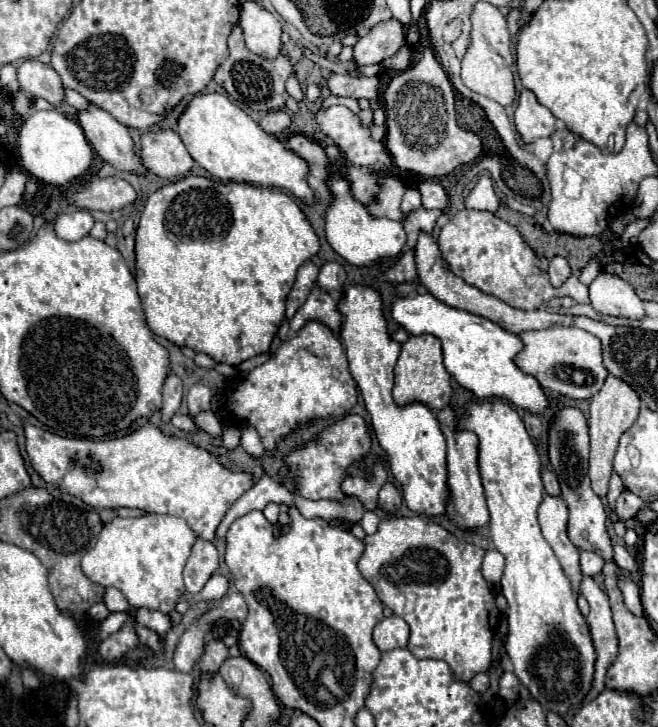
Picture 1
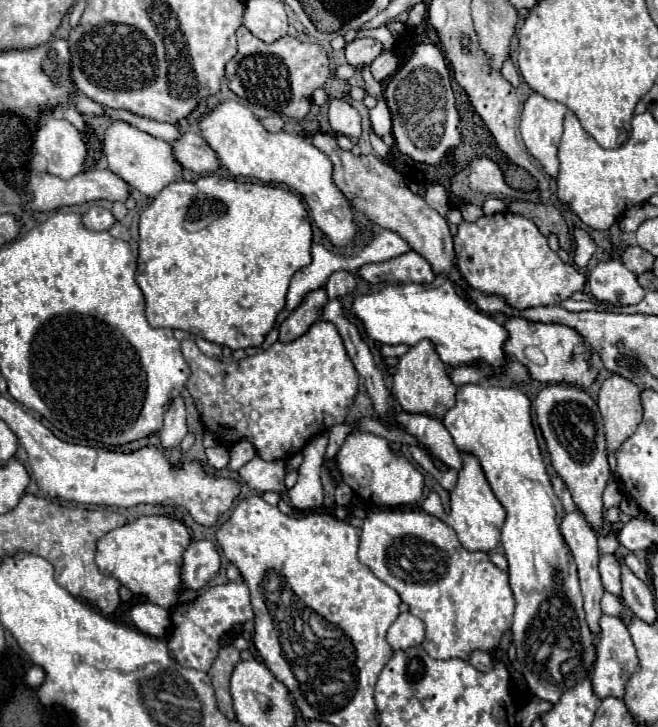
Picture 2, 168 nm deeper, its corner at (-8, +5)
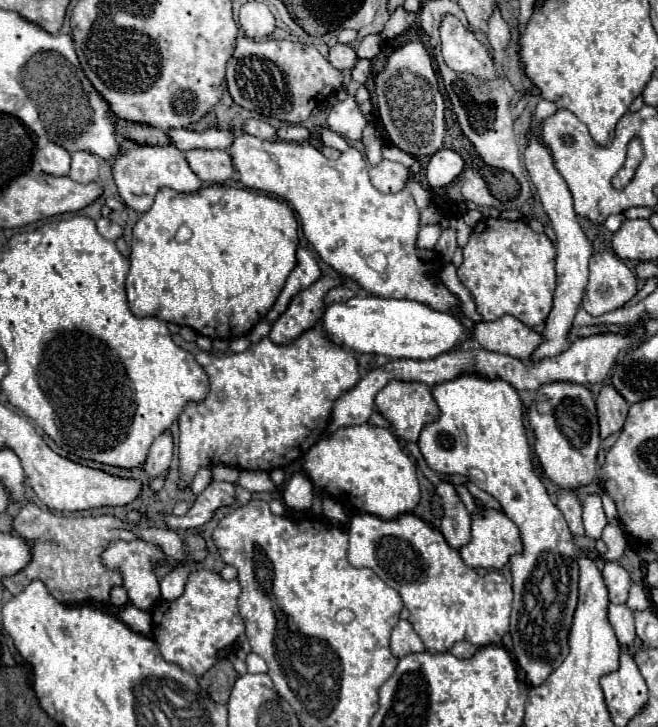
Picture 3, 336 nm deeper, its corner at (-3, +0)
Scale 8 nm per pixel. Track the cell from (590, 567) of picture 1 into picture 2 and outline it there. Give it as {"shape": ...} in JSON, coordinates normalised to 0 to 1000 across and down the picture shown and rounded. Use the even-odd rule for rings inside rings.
{"shape":[[[912,765],[912,790],[915,790],[915,801],[921,814],[942,820],[945,806],[942,806],[942,773],[936,770],[936,765]]]}

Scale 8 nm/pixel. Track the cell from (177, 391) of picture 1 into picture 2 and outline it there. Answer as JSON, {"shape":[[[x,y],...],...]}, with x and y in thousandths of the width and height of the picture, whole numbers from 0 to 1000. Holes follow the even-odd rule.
{"shape":[[[267,547],[252,572],[249,572],[249,589],[243,591],[243,608],[246,608],[246,616],[267,616],[277,602],[283,600],[283,564],[280,564],[280,550],[277,547]]]}

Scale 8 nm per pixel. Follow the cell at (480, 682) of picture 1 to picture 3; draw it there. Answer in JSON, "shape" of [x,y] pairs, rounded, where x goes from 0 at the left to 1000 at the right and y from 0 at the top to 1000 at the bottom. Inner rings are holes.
{"shape":[[[701,882],[701,884],[695,884],[688,893],[685,893],[685,898],[691,901],[691,904],[698,904],[698,906],[716,906],[719,901],[722,901],[722,890],[716,887],[716,884],[710,884],[710,882]]]}

